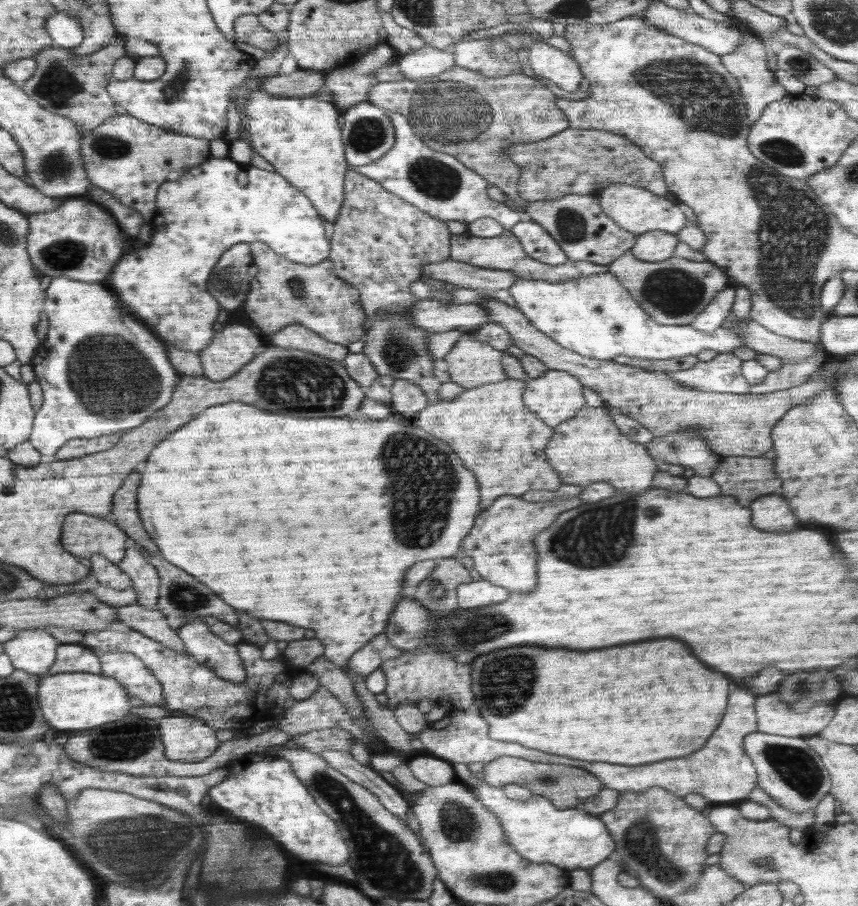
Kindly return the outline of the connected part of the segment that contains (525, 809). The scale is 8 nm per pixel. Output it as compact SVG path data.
M452 763L456 779L470 787L470 790L488 811L498 815L504 835L522 857L533 863L552 863L561 869L591 869L603 860L613 857L616 841L610 837L606 826L597 815L591 815L581 808L559 809L550 799L533 794L528 800L510 800L503 788L494 788L484 782L481 775L474 774L464 763Z

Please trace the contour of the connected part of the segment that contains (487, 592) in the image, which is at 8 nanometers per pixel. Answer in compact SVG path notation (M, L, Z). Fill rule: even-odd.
M488 580L472 581L468 584L460 584L457 590L458 606L462 610L474 610L490 604L504 602L511 592L488 582Z

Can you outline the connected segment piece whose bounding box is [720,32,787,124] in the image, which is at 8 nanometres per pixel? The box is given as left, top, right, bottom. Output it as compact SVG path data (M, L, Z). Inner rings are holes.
M743 32L740 35L742 35L742 44L732 54L724 54L720 58L728 72L731 72L738 80L744 102L747 106L747 118L750 124L754 124L771 102L782 100L787 95L787 92L777 81L775 74L768 69L766 50L762 44L762 38Z

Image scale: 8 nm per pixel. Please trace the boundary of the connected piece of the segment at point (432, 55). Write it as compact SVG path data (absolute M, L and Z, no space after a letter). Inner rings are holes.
M426 45L414 52L400 55L393 64L398 66L406 80L428 79L454 67L454 54Z

